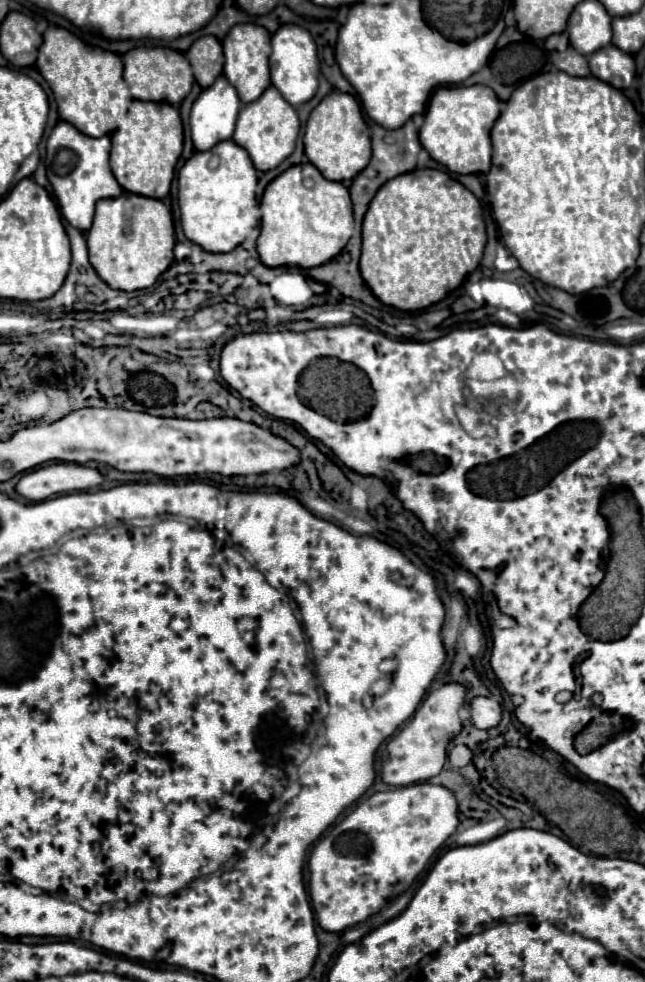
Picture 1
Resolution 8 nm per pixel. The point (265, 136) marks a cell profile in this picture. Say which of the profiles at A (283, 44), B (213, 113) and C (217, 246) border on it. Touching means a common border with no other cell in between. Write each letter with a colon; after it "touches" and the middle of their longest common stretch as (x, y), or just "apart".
A: touches (283, 97)
B: touches (236, 121)
C: touches (247, 155)

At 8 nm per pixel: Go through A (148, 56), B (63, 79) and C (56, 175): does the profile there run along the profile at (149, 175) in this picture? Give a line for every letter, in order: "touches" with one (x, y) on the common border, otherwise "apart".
A: touches (157, 101)
B: touches (125, 117)
C: touches (112, 172)

